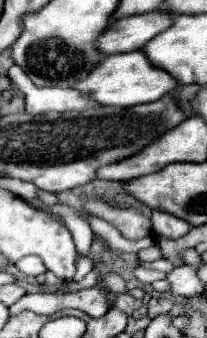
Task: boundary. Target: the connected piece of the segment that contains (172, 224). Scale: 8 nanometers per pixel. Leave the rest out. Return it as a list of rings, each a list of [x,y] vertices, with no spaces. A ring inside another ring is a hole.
[[[153,209],[153,231],[159,233],[159,235],[165,235],[169,239],[179,239],[183,237],[191,225],[187,225],[187,221],[167,213],[167,211],[161,211],[161,209]]]

